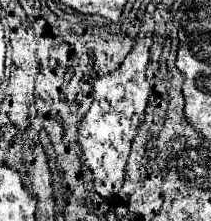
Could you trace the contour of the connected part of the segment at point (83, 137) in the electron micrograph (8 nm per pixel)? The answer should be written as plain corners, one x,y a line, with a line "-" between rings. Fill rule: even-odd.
138,38
126,60
120,64
120,68
94,82
94,102
84,122
80,124
78,142
84,150
84,160
96,176
94,180
96,192
106,200
118,194
118,190
124,184
130,144
144,122
144,110
150,94
150,84
146,80
146,66
152,43
153,41
142,41

